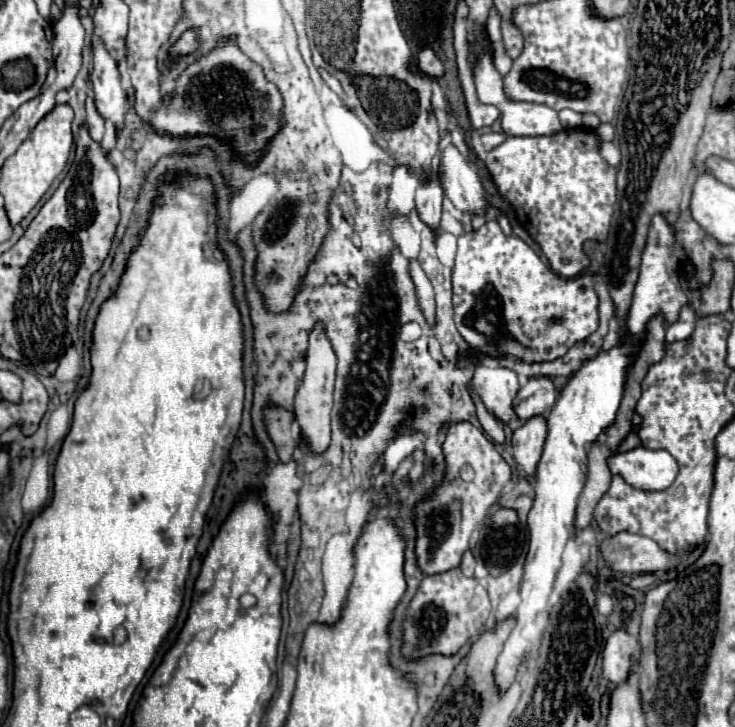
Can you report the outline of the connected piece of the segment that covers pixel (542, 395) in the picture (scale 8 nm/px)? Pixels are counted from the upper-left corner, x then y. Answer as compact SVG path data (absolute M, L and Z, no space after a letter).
M529 378L513 400L517 420L525 422L531 416L545 414L557 400L557 390L549 378Z

